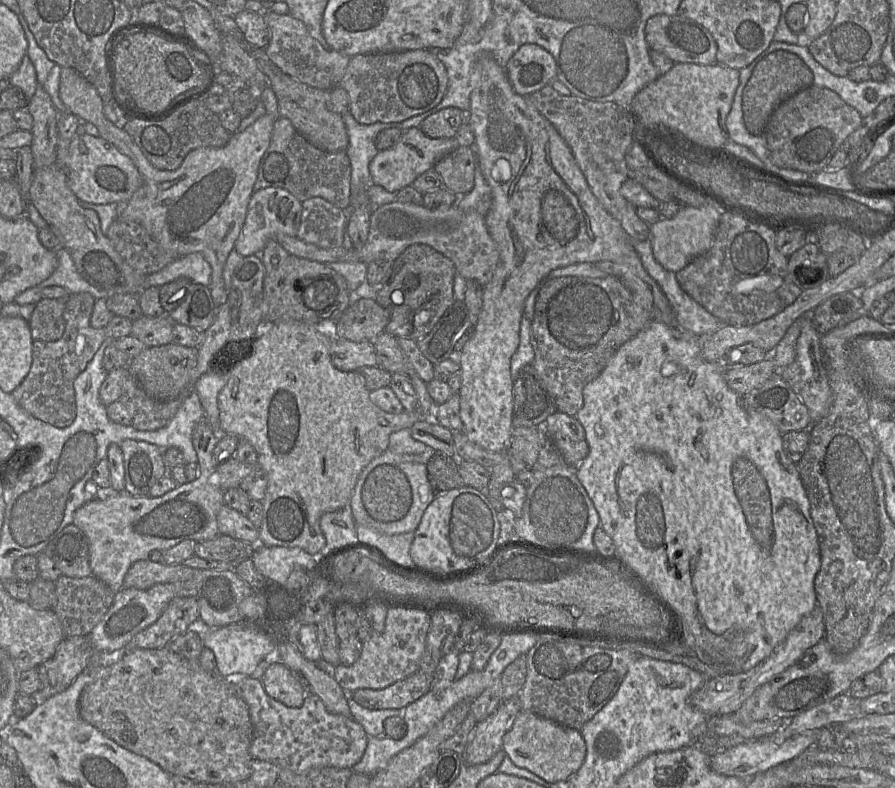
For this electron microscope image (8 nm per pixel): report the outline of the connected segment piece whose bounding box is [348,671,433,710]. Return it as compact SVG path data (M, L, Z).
M421 671L381 689L359 689L349 693L356 703L370 710L404 709L432 688L433 676Z

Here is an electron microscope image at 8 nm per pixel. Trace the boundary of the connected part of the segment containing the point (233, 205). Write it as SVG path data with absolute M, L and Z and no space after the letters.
M61 67L59 94L68 110L79 120L93 123L100 137L128 156L142 177L141 186L125 204L120 205L118 218L141 224L174 259L201 253L211 265L208 287L214 305L218 308L226 303L229 293L224 284L223 267L245 222L260 161L270 145L275 119L266 113L245 130L231 133L225 146L194 149L176 170L159 170L149 162L124 128L116 127L106 118L103 100L96 88L77 70Z

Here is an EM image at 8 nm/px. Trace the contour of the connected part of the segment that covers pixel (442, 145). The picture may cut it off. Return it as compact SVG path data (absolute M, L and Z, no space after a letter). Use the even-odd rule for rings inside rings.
M411 127L403 132L400 140L392 147L381 150L369 164L371 183L388 192L397 193L413 184L424 172L433 169L435 164L458 147L453 138L431 138L425 135L420 127Z

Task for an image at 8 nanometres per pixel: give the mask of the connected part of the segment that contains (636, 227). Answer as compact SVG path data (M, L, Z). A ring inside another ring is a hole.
M551 85L524 96L557 130L570 147L586 181L603 208L616 220L633 241L650 238L649 225L641 220L634 207L620 193L629 169L625 154L635 138L635 124L628 108L613 102L596 102L577 96L565 96Z

